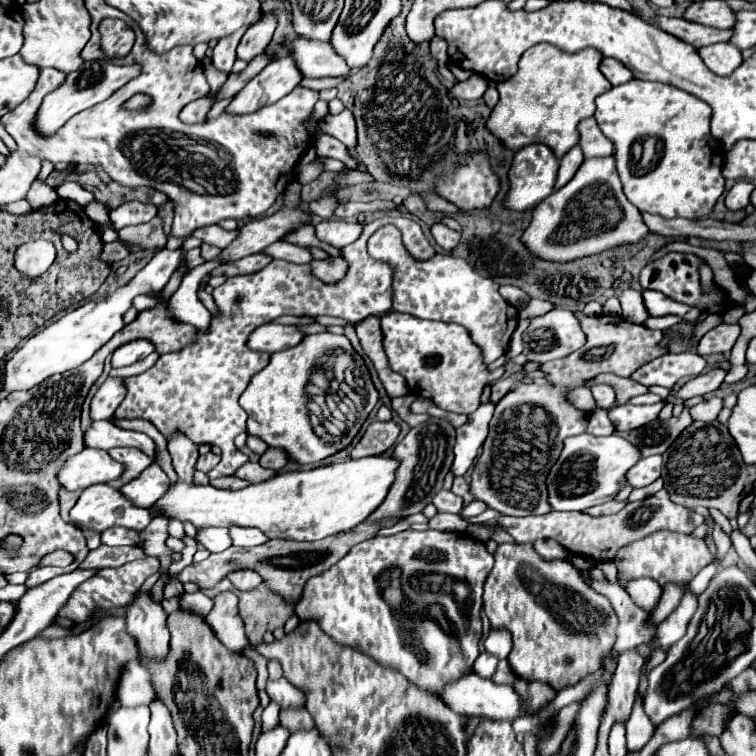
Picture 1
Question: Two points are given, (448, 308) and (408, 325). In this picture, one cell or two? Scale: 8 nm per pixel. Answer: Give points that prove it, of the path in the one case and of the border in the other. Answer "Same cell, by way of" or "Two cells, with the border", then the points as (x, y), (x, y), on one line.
Two cells, with the border (392, 311), (412, 314), (423, 320), (455, 323), (464, 326), (469, 331), (473, 342), (480, 346), (484, 363), (488, 365)

